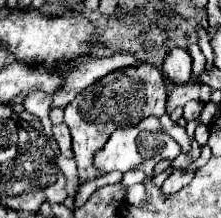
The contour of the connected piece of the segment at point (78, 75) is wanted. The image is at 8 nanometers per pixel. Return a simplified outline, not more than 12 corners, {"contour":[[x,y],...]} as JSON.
{"contour":[[129,53],[83,59],[53,95],[53,107],[63,109],[77,93],[107,73],[137,65]]}

